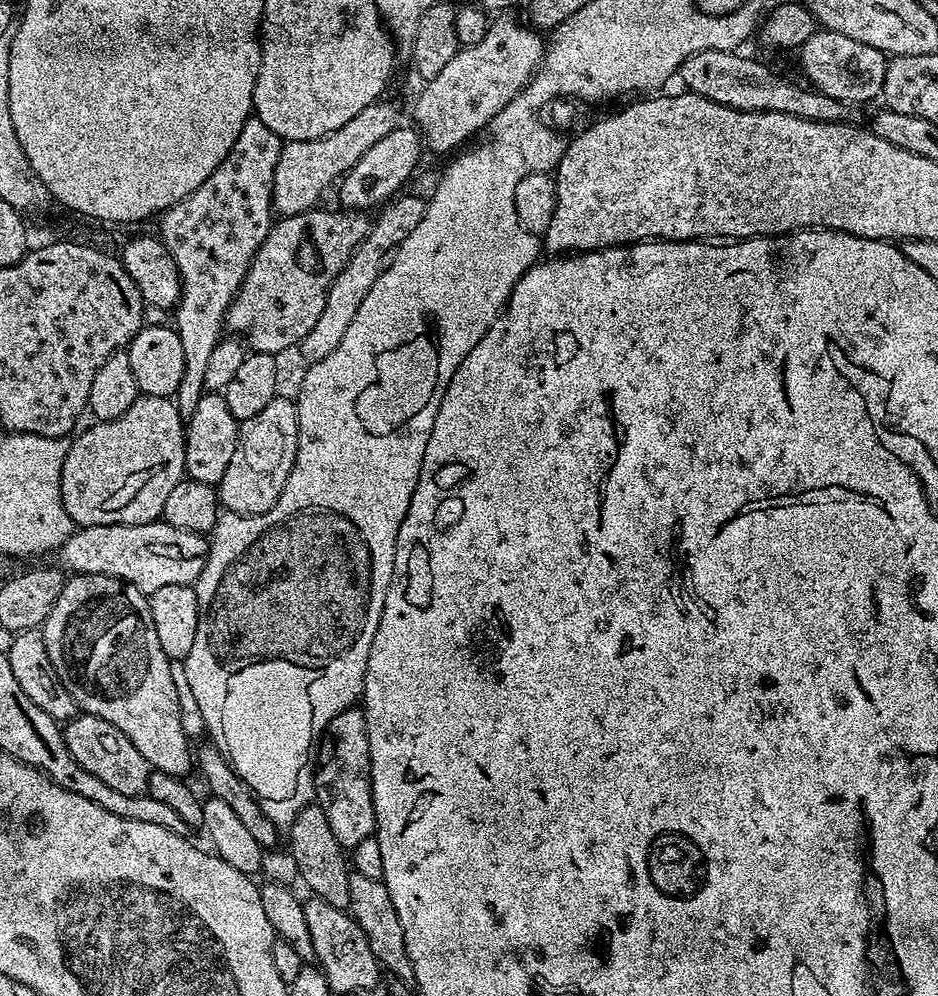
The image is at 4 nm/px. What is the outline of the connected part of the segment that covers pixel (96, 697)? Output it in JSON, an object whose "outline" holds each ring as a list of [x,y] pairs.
{"outline":[[[73,575],[65,579],[62,594],[58,594],[58,602],[54,602],[50,614],[44,619],[42,631],[52,668],[87,715],[118,726],[118,730],[134,742],[138,754],[146,758],[149,769],[181,778],[193,771],[194,752],[191,747],[188,749],[188,736],[180,717],[180,692],[172,677],[174,664],[158,642],[145,593],[113,576]]]}

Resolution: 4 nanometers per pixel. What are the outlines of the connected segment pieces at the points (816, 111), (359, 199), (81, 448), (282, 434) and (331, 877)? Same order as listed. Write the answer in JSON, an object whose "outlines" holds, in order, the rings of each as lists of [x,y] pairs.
{"outlines":[[[[702,50],[698,54],[690,54],[686,62],[682,62],[678,73],[678,80],[681,80],[683,87],[689,92],[698,94],[702,98],[710,98],[722,106],[736,108],[740,112],[777,112],[778,114],[790,114],[803,120],[821,120],[827,124],[837,122],[856,122],[859,121],[861,109],[848,104],[838,98],[830,98],[822,94],[811,86],[803,83],[795,84],[792,80],[787,80],[784,76],[779,76],[772,68],[767,68],[760,60],[751,60],[748,56],[740,56],[739,51],[723,52],[722,50]]],[[[397,126],[390,130],[390,134],[374,142],[374,146],[370,146],[370,150],[366,150],[366,154],[362,154],[362,158],[358,158],[358,162],[354,162],[352,169],[339,181],[340,200],[344,203],[341,205],[348,210],[376,210],[387,204],[415,174],[420,164],[420,148],[422,137],[415,127]]],[[[137,395],[136,401],[126,410],[126,414],[118,414],[113,420],[92,422],[92,425],[75,441],[68,445],[68,453],[62,466],[62,478],[60,479],[60,497],[62,506],[66,506],[66,514],[70,514],[73,525],[85,528],[86,526],[110,526],[111,524],[150,524],[159,521],[164,514],[166,498],[170,490],[178,486],[180,480],[185,479],[184,471],[184,425],[186,420],[180,416],[175,399],[167,396]]],[[[284,394],[277,395],[275,400],[266,402],[261,412],[254,418],[243,421],[240,425],[240,437],[234,450],[234,458],[230,458],[230,466],[226,466],[226,474],[222,474],[218,485],[218,500],[227,511],[239,516],[257,516],[266,514],[270,506],[278,502],[282,490],[286,486],[286,478],[290,478],[290,470],[296,461],[298,450],[298,414],[295,403]]],[[[317,804],[304,807],[295,816],[294,822],[288,826],[287,832],[290,838],[288,854],[294,858],[297,875],[301,882],[303,880],[313,895],[322,898],[330,906],[347,909],[350,900],[350,866],[343,848],[334,838],[334,832],[326,821],[325,812]]]]}

